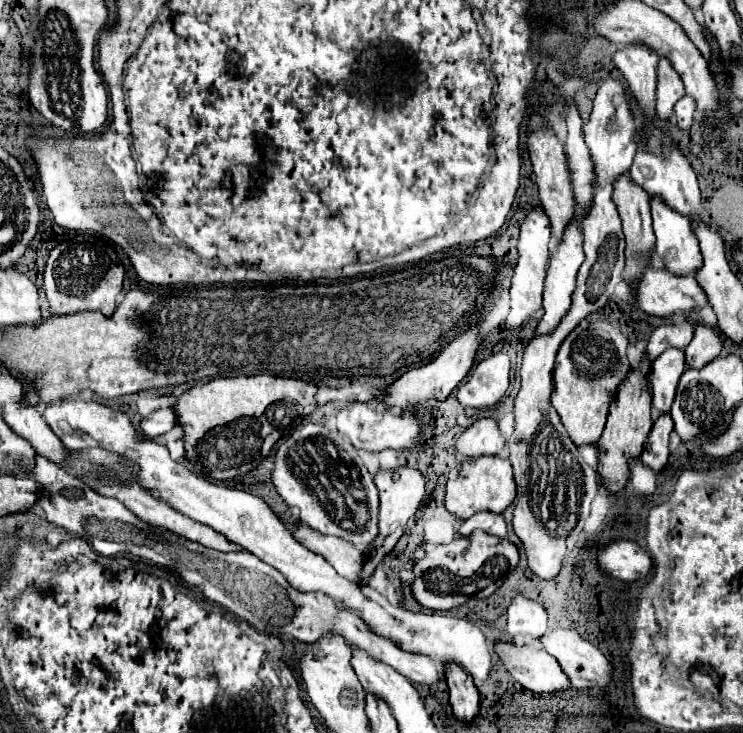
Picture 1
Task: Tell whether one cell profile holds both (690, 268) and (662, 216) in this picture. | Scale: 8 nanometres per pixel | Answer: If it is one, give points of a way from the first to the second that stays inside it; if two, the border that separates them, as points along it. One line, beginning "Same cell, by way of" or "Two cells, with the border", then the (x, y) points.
Same cell, by way of (678, 242)

